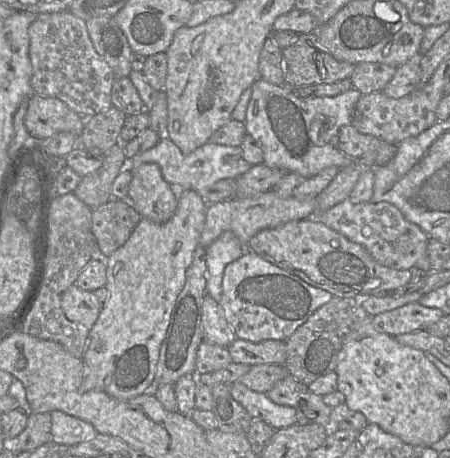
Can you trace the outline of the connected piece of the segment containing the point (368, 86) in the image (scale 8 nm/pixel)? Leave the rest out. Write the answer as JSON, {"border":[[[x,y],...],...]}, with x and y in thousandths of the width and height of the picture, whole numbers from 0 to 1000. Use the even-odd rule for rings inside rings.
{"border":[[[838,135],[791,140],[780,166],[784,190],[802,205],[849,201],[880,157],[878,144]]]}

